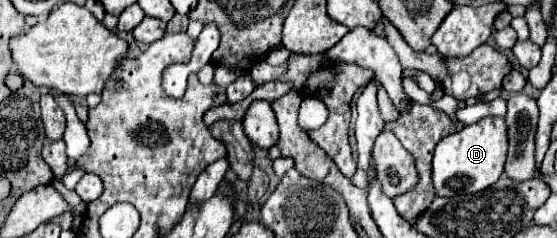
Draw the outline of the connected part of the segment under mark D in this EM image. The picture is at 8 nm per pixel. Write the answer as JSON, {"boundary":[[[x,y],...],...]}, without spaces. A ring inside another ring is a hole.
{"boundary":[[[486,117],[478,123],[446,135],[434,149],[432,183],[438,197],[470,195],[488,189],[502,175],[506,161],[506,125],[504,117]]]}

